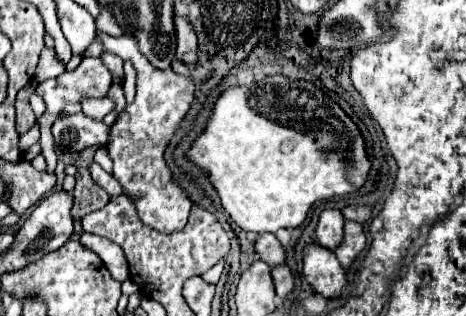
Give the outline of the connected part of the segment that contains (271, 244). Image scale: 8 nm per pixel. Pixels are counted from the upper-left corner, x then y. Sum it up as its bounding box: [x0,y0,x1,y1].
[254,233,284,267]

